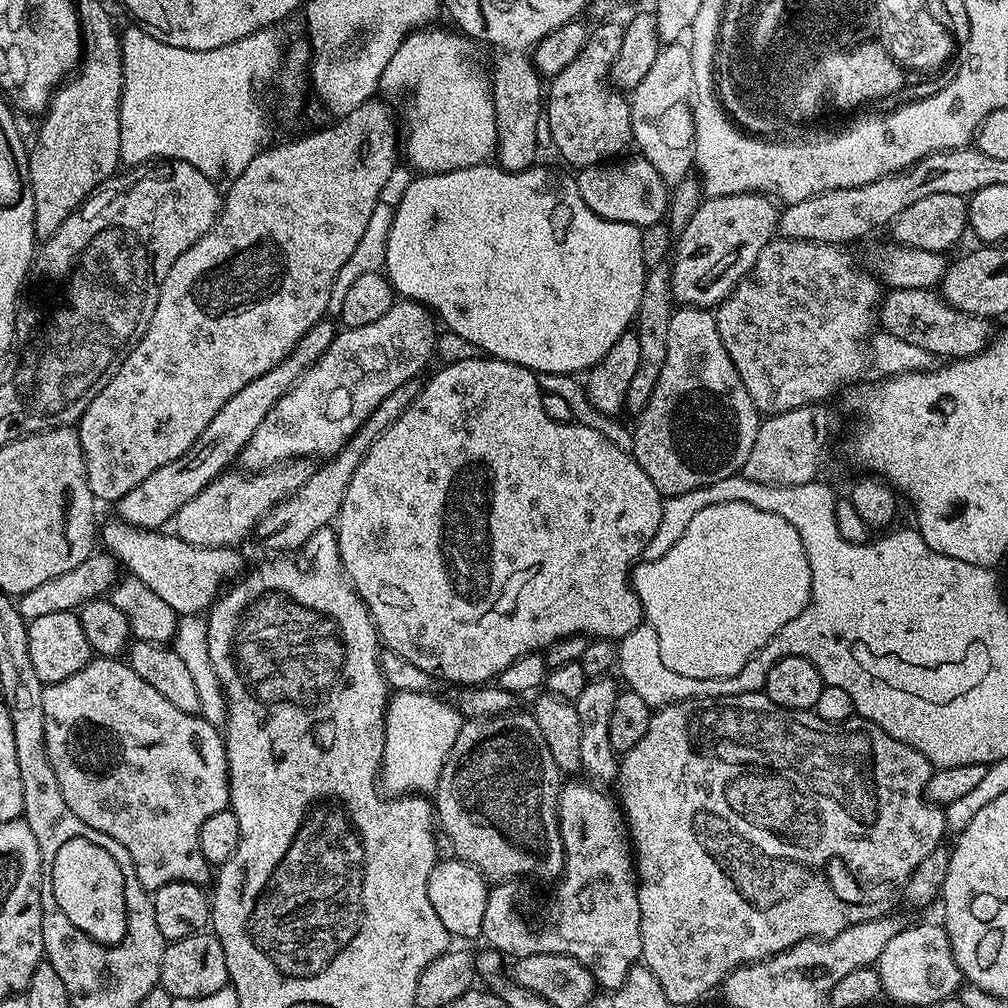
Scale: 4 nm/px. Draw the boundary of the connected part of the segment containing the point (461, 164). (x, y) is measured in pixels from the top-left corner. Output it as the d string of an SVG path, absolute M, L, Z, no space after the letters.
M425 26L409 32L406 39L394 50L394 58L382 70L379 91L392 96L408 96L404 104L404 124L408 133L402 136L402 152L420 174L462 170L493 159L496 150L496 119L489 77L472 57L473 45L459 31L447 32L437 26Z

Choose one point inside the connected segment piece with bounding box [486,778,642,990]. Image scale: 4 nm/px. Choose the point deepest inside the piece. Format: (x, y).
(596, 919)

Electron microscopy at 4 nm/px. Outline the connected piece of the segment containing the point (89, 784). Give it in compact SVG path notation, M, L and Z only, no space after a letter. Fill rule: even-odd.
M93 658L89 660L78 674L70 674L70 678L62 678L62 682L54 682L44 686L42 694L42 714L46 730L46 750L50 758L50 766L54 766L54 778L58 778L58 786L66 806L74 810L74 814L86 826L94 826L94 830L102 830L114 842L126 846L126 854L130 854L130 862L134 862L134 870L138 874L138 882L149 890L166 886L170 882L190 882L207 885L210 880L210 866L206 858L202 858L202 850L198 846L198 834L202 830L202 822L214 814L225 811L229 807L228 799L228 759L224 749L224 737L221 729L205 720L199 714L186 714L174 706L174 702L166 702L158 690L135 673L131 665L120 658Z

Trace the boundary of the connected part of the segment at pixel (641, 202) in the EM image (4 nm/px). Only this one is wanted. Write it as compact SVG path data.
M644 157L635 158L636 160L616 160L581 169L577 175L577 184L586 204L600 217L612 221L626 221L641 228L663 221L670 194L656 168Z

